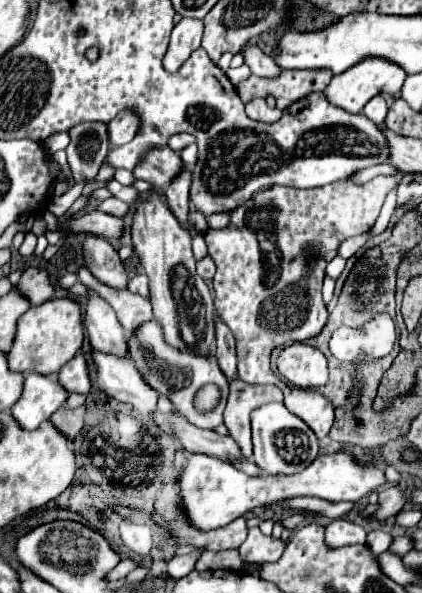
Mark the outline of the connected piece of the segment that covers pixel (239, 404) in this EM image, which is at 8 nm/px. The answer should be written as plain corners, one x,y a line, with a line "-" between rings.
235,378
231,382
231,394
227,400
227,408
223,414
223,424
229,430
229,436
241,446
241,454
251,456
251,430
249,430
249,414
267,404
279,400
283,402
283,394
277,386
253,386

